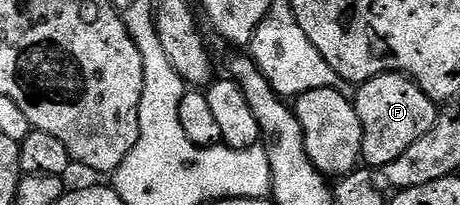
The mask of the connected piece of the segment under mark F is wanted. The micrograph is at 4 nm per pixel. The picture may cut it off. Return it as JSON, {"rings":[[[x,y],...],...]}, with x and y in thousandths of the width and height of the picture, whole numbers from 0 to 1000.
{"rings":[[[837,351],[798,390],[776,434],[767,498],[787,620],[787,780],[804,795],[802,815],[813,829],[861,790],[896,693],[922,673],[922,654],[948,615],[957,541],[948,493],[930,478],[902,390],[872,351]]]}

